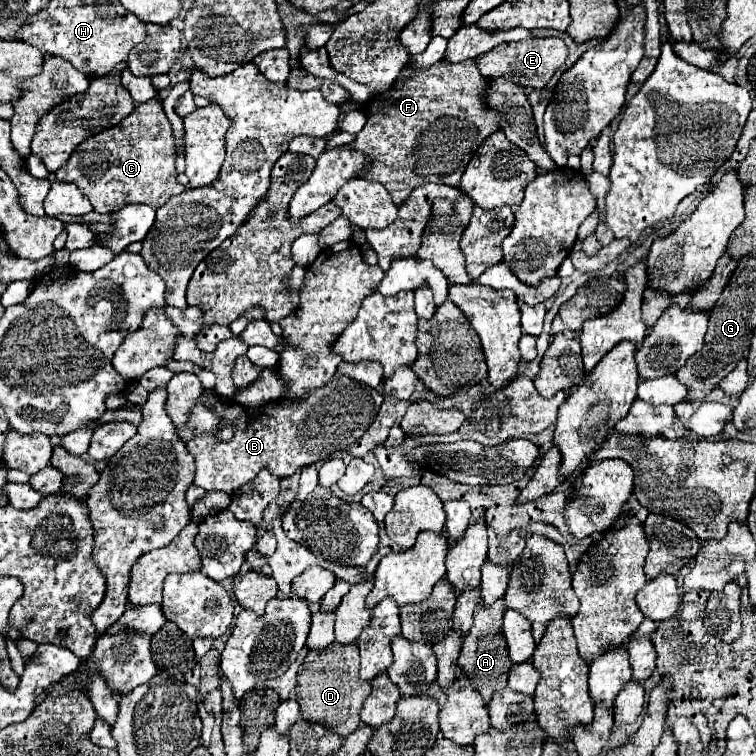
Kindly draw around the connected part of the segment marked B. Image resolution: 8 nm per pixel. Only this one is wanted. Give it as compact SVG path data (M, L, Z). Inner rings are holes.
M333 378L301 402L277 400L259 408L245 408L231 400L219 400L213 408L223 416L221 426L235 426L235 436L229 442L217 442L213 432L201 434L187 444L197 466L193 484L207 492L217 490L233 494L245 486L245 482L253 480L263 468L277 478L289 478L297 468L321 462L355 444L375 420L381 402L383 396L377 390L353 382L351 378Z

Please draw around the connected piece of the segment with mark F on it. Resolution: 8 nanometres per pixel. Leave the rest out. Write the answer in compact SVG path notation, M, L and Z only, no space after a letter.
M441 60L425 70L413 72L407 72L407 68L403 68L391 90L387 90L385 94L377 94L363 104L367 122L355 136L355 140L351 144L343 144L343 148L353 148L369 158L367 168L363 168L359 176L381 182L391 194L395 206L401 206L415 188L429 182L459 186L459 178L481 142L501 128L501 112L489 108L487 104L489 86L491 82L479 74L473 60L463 60L457 64Z

